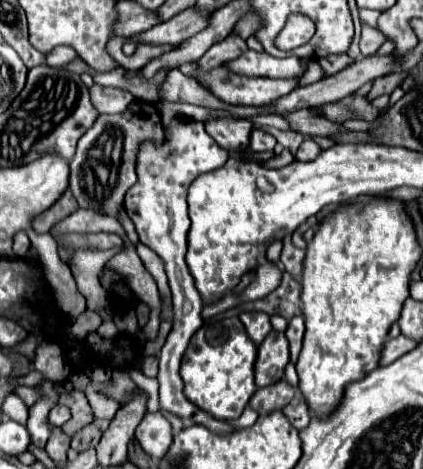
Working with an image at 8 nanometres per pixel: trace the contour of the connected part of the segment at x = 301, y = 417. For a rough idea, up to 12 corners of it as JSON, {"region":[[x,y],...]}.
{"region":[[303,399],[297,407],[287,405],[283,413],[291,425],[305,429],[309,423],[309,409]]}

